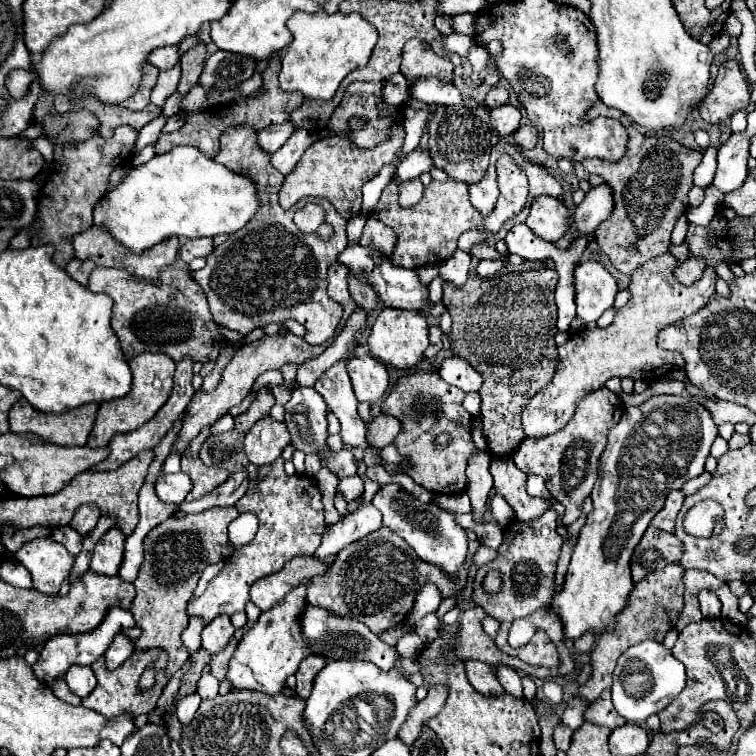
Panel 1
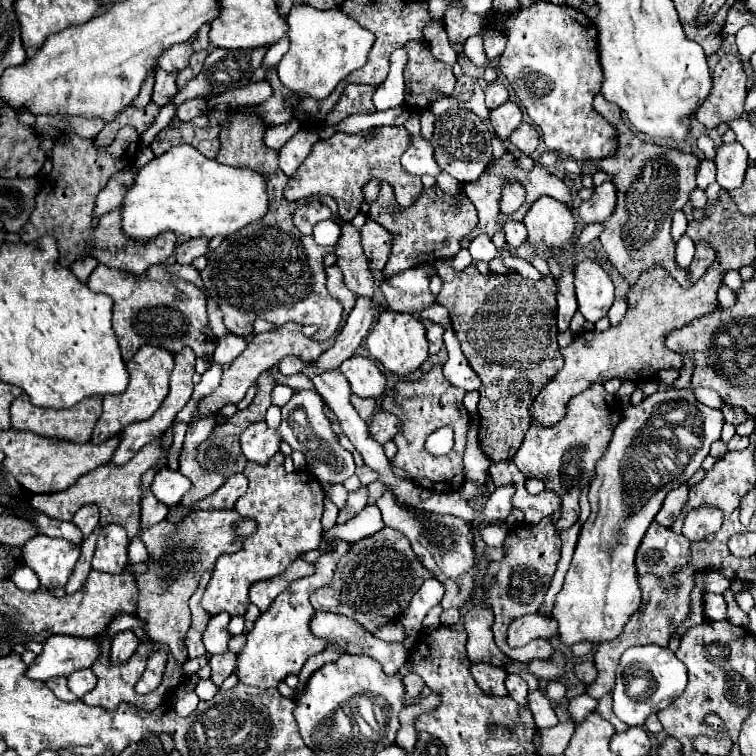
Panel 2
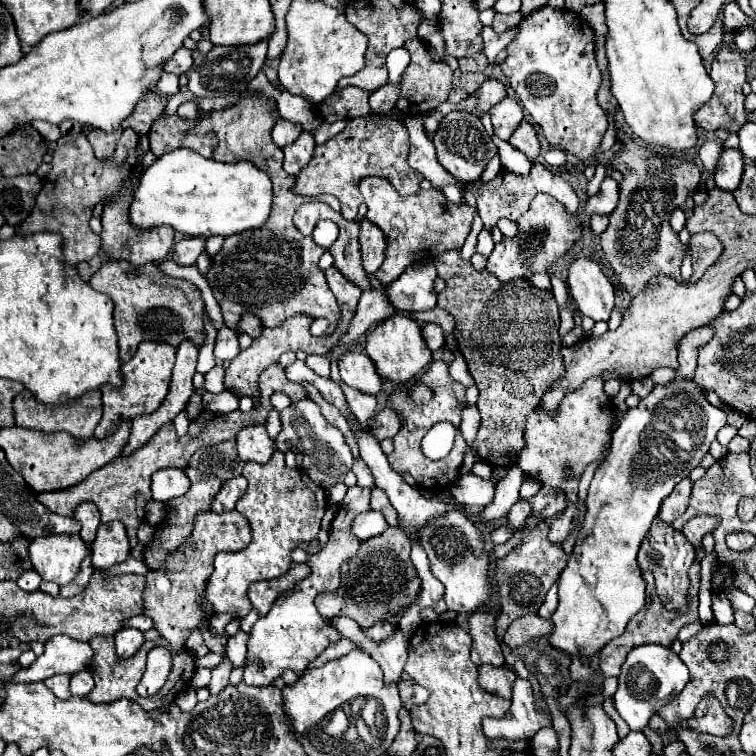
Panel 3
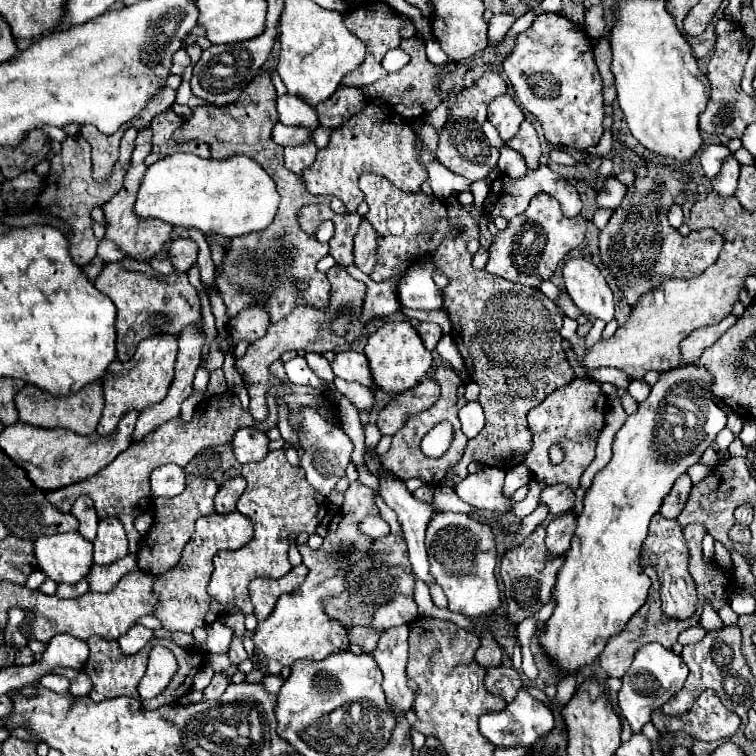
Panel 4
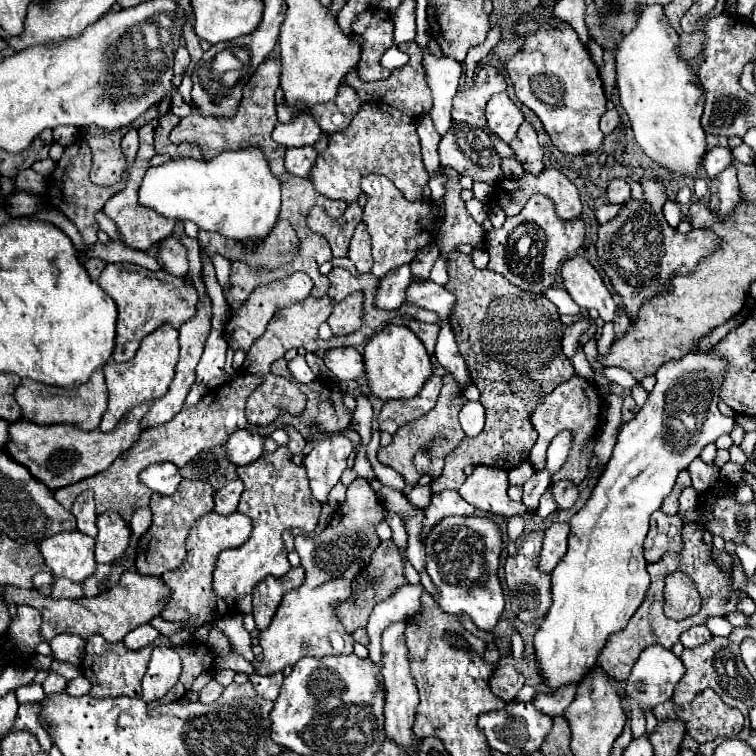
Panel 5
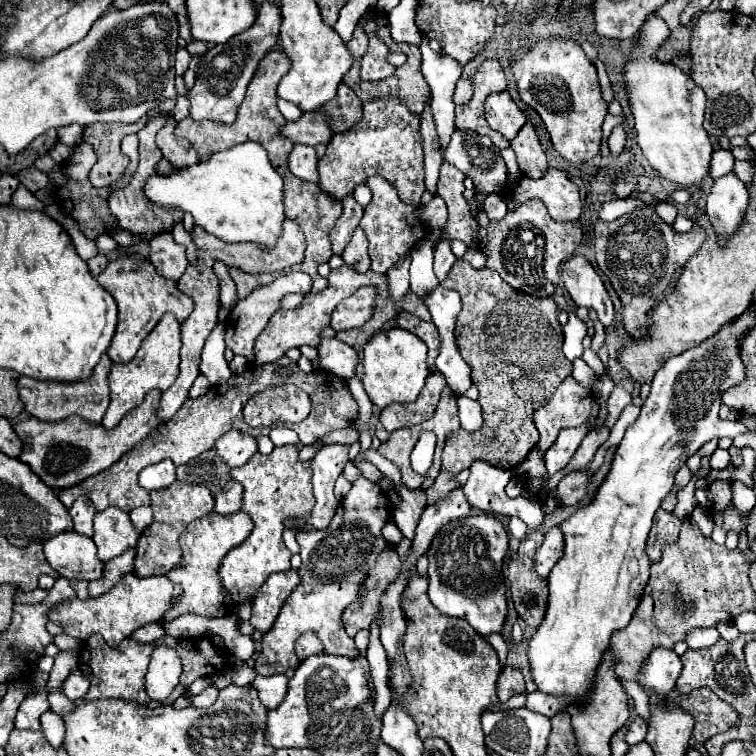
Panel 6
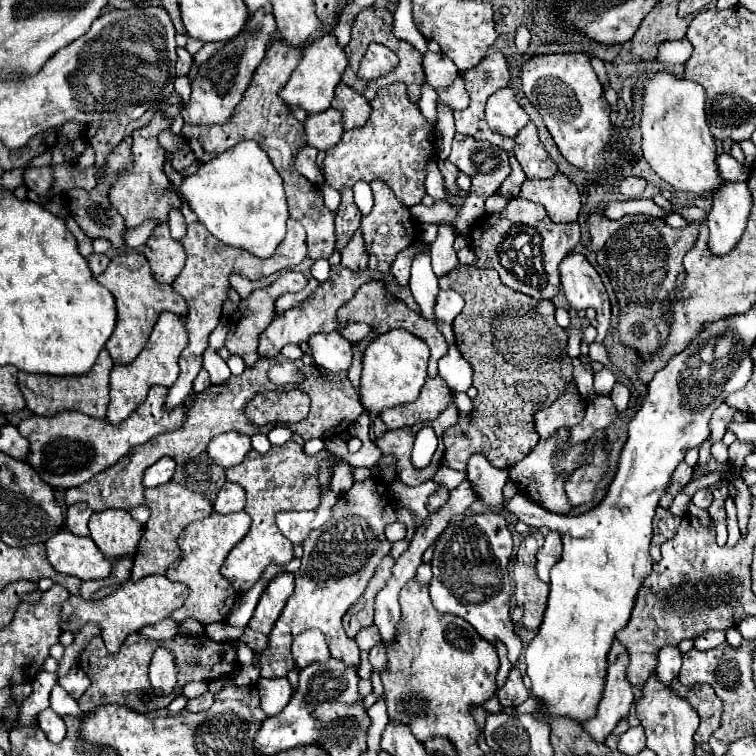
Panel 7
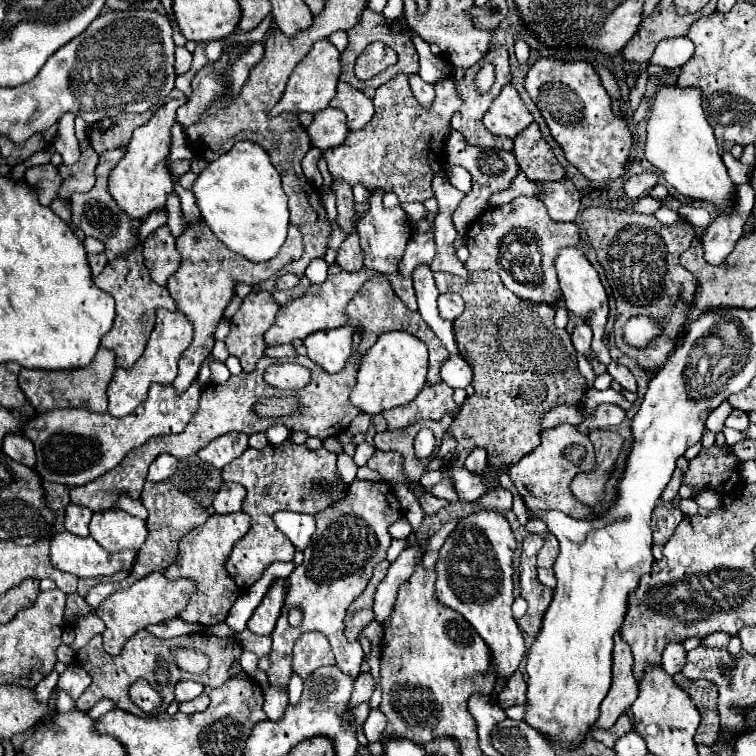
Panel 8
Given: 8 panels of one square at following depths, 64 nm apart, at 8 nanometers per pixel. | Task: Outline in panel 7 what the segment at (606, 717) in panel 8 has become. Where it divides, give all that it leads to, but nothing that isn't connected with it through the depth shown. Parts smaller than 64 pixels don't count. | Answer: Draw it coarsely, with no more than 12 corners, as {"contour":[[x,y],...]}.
{"contour":[[610,648],[606,684],[596,716],[580,722],[600,746],[634,702],[624,674],[628,652]]}

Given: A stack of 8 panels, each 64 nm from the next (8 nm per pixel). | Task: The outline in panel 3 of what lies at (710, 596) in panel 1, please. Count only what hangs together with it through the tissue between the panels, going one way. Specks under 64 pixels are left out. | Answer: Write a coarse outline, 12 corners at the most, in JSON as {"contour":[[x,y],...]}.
{"contour":[[722,592],[712,594],[714,620],[734,622],[732,604]]}

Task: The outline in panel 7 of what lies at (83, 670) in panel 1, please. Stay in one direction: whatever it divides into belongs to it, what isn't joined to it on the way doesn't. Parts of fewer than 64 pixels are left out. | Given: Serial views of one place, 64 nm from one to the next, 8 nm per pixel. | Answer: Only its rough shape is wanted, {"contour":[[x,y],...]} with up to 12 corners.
{"contour":[[72,668],[58,680],[74,700],[90,686],[80,668]]}

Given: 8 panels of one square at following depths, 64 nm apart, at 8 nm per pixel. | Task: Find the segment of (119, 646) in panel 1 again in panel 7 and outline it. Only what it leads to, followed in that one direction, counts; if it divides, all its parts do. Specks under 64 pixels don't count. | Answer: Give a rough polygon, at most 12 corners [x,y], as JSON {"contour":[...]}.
{"contour":[[172,618],[140,628],[150,640],[176,636],[178,622]]}

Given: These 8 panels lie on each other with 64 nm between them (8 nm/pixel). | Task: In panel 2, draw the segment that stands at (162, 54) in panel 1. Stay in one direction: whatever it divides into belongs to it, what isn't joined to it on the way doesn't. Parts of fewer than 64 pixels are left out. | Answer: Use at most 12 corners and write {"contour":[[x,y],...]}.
{"contour":[[176,44],[156,58],[156,66],[174,72],[188,64],[192,46]]}

